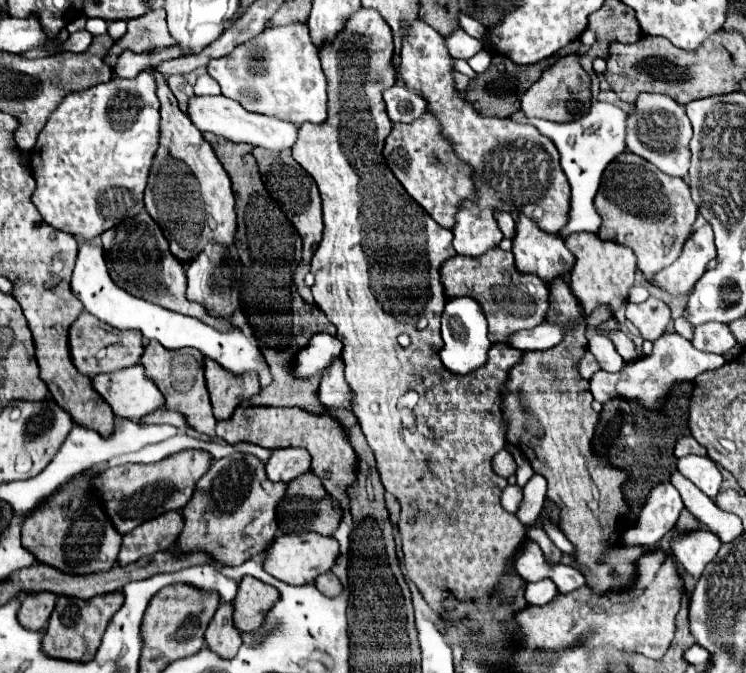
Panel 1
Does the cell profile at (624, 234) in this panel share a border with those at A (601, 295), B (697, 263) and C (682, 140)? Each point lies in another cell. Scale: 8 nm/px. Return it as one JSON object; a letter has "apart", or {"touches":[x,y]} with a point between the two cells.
{"A":{"touches":[621,243]},"B":{"touches":[675,260]},"C":{"touches":[654,165]}}

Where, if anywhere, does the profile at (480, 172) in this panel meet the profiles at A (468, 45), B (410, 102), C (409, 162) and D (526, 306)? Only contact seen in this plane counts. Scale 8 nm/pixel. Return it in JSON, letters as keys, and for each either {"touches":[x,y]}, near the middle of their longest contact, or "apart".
{"A":{"touches":[447,48]},"B":{"touches":[416,92]},"C":{"touches":[460,160]},"D":{"touches":[478,255]}}

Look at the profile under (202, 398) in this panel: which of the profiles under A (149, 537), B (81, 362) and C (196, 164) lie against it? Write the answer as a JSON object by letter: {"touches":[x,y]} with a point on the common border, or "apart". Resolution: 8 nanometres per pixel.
{"A":"apart","B":{"touches":[143,352]},"C":"apart"}

